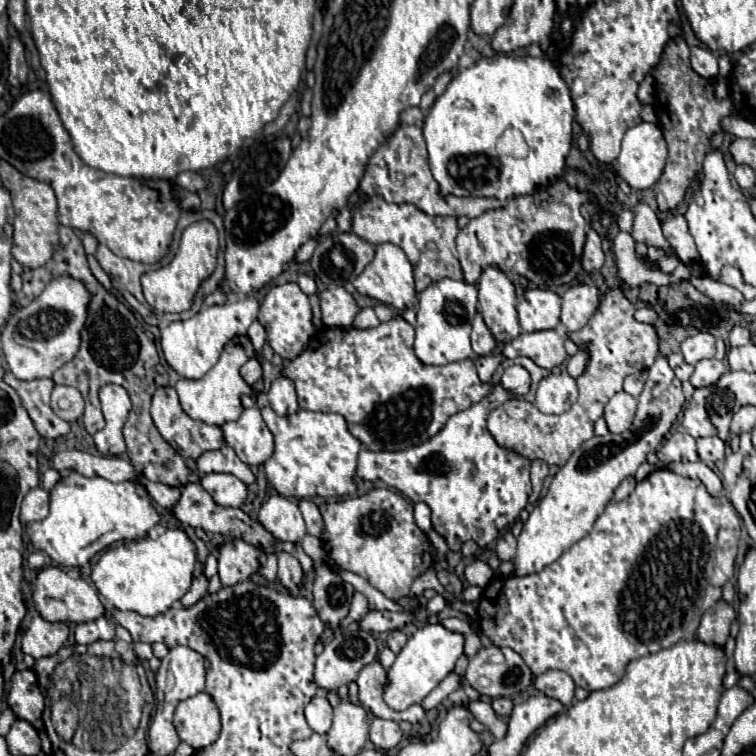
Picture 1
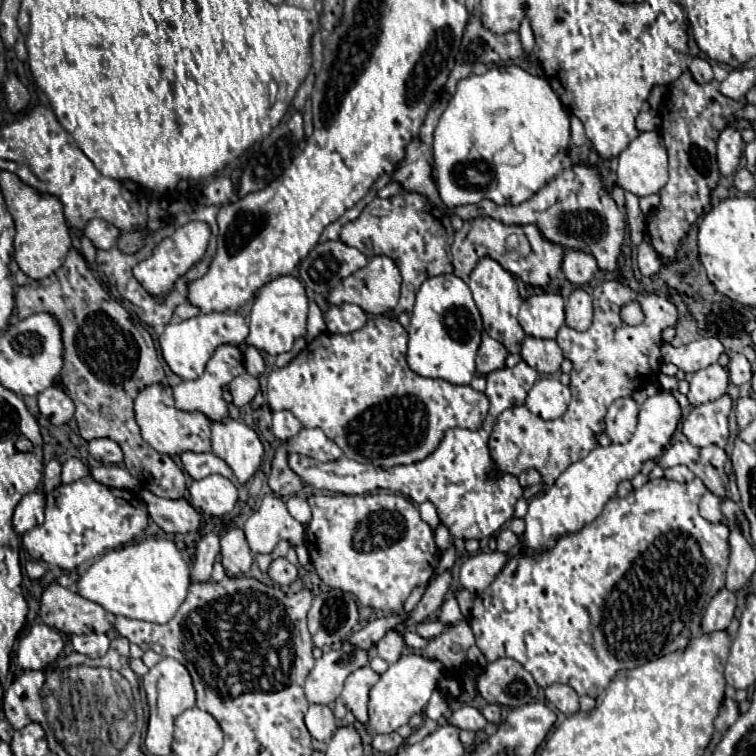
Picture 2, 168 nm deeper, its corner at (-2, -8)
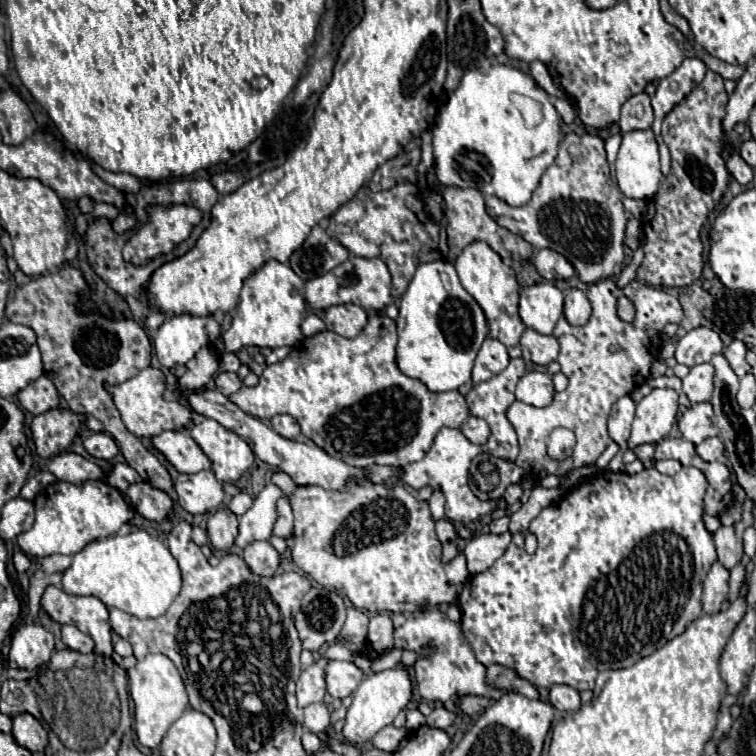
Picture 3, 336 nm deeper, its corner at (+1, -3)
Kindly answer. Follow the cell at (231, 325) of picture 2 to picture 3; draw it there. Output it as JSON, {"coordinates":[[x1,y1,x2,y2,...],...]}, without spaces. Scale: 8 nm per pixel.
{"coordinates":[[169,316,159,326,153,348,157,360,165,368,175,368,187,364,203,346,209,346,215,338,219,338,219,324,213,316]]}

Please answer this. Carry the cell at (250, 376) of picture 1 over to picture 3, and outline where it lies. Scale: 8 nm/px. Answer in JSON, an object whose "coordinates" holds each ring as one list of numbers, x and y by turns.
{"coordinates":[[221,372,221,374,215,376,215,386,217,386,217,390,221,394,229,396,229,394,233,394,233,392,237,392,241,388,241,380,233,372]]}

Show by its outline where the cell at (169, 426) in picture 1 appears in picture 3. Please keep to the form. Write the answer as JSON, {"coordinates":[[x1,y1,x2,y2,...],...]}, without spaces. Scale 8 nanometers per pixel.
{"coordinates":[[143,368,135,378,119,384,113,388,113,402,121,414,121,420,125,428,135,436,157,436,163,430,181,430,185,424,191,422,191,410,179,402,167,402,163,400,165,390,165,376,161,370,155,368]]}

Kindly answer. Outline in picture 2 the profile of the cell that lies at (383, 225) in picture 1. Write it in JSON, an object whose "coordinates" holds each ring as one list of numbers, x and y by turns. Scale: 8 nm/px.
{"coordinates":[[404,193,394,195,390,199,374,197,358,219,346,223,340,231,340,239,362,251,366,257,374,255,386,255,392,257,402,273,402,295,400,303,394,309,394,319,398,319,400,313,410,313,416,289,428,279,436,275,453,273,451,244,454,241,454,231,450,217,443,210,432,205,426,197,418,193]]}

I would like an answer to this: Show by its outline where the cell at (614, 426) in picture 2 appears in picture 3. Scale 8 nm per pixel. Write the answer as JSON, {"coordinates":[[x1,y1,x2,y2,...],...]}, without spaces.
{"coordinates":[[629,396,619,398,613,404,613,410,609,416,609,436,619,444,621,450,627,450,633,418,635,418,635,402]]}

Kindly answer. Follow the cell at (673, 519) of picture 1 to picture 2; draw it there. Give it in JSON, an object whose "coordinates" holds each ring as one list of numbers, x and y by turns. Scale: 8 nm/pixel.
{"coordinates":[[664,477,650,479,642,489,634,489,628,497,610,499,606,503,602,515,596,521,586,525,576,535,560,537,554,549,540,553,536,557,530,557,526,551,520,551,512,561,508,561,504,565,504,569,498,573,498,577,492,581,492,585,488,589,484,589,482,593,478,593,474,599,468,623,474,629,476,645,480,647,480,651,486,655,488,661,494,661,498,657,516,659,518,663,522,663,522,667,526,671,532,673,534,681,540,687,548,687,552,683,566,683,578,695,588,695,592,699,596,699,608,687,608,683,616,675,616,671,634,669,652,659,658,659,658,657,664,657,678,649,684,649,690,643,690,639,702,635,700,621,704,615,704,605,708,605,708,601,712,601,712,597,720,589,724,589,726,567,728,567,728,557,730,557,730,543,728,543,730,527,724,523,710,523,698,513,698,503,700,503,704,491,706,491,706,487,700,479,694,479,692,483,678,483,678,481,670,481]]}

